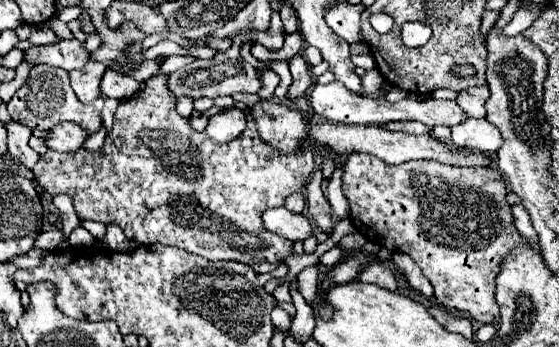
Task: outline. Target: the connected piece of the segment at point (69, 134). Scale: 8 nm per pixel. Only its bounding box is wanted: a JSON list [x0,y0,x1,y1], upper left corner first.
[46,122,88,152]

